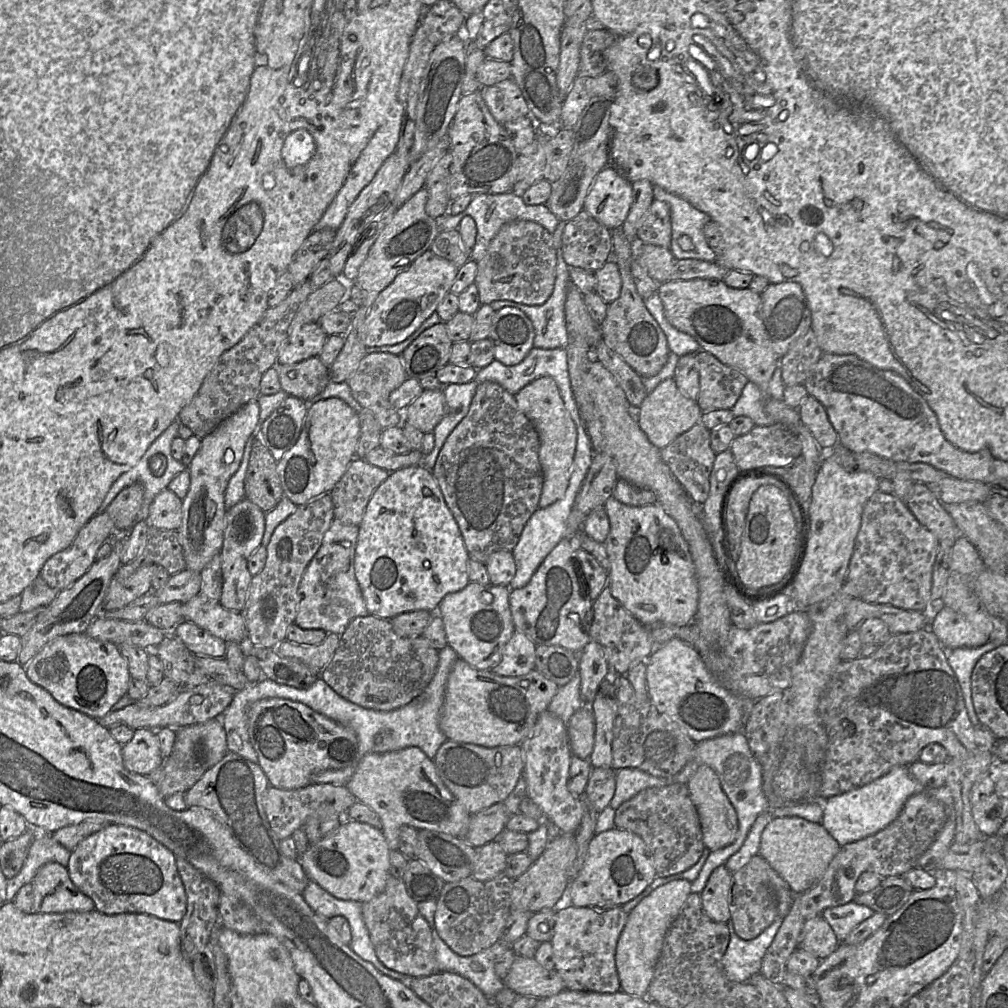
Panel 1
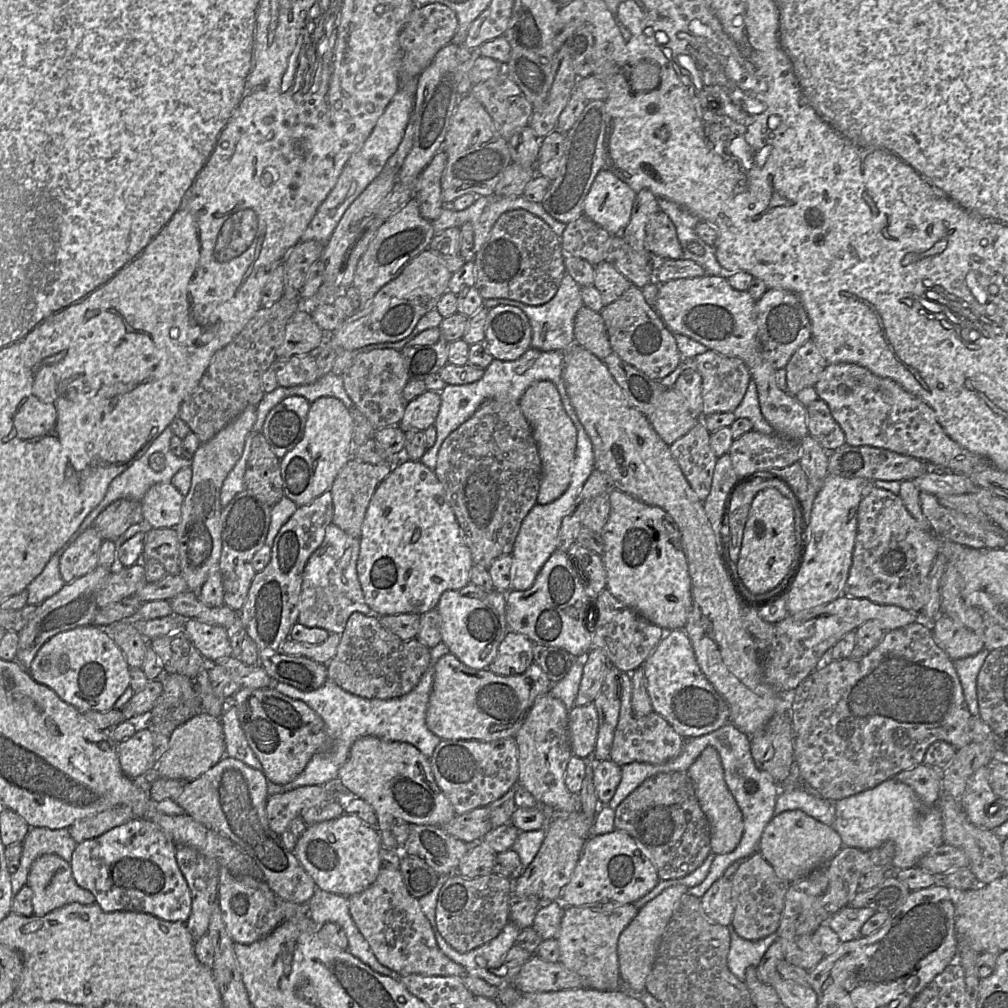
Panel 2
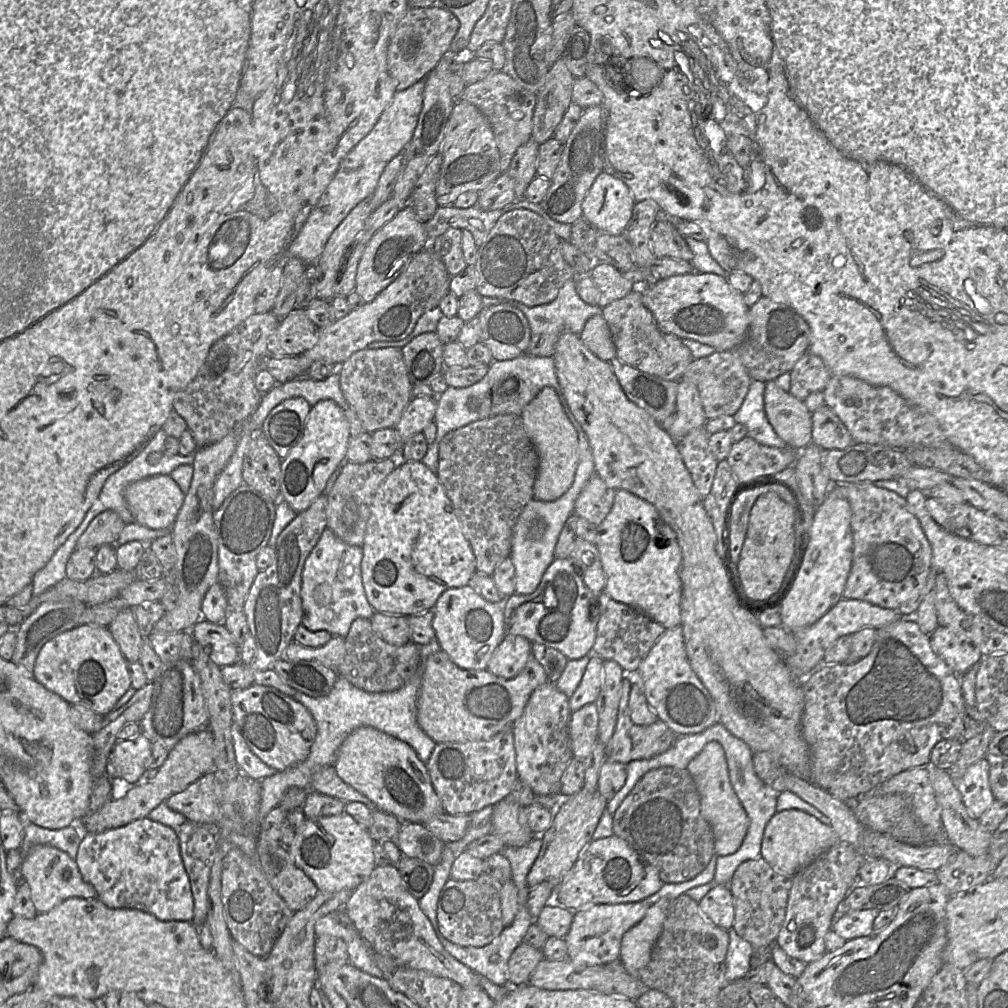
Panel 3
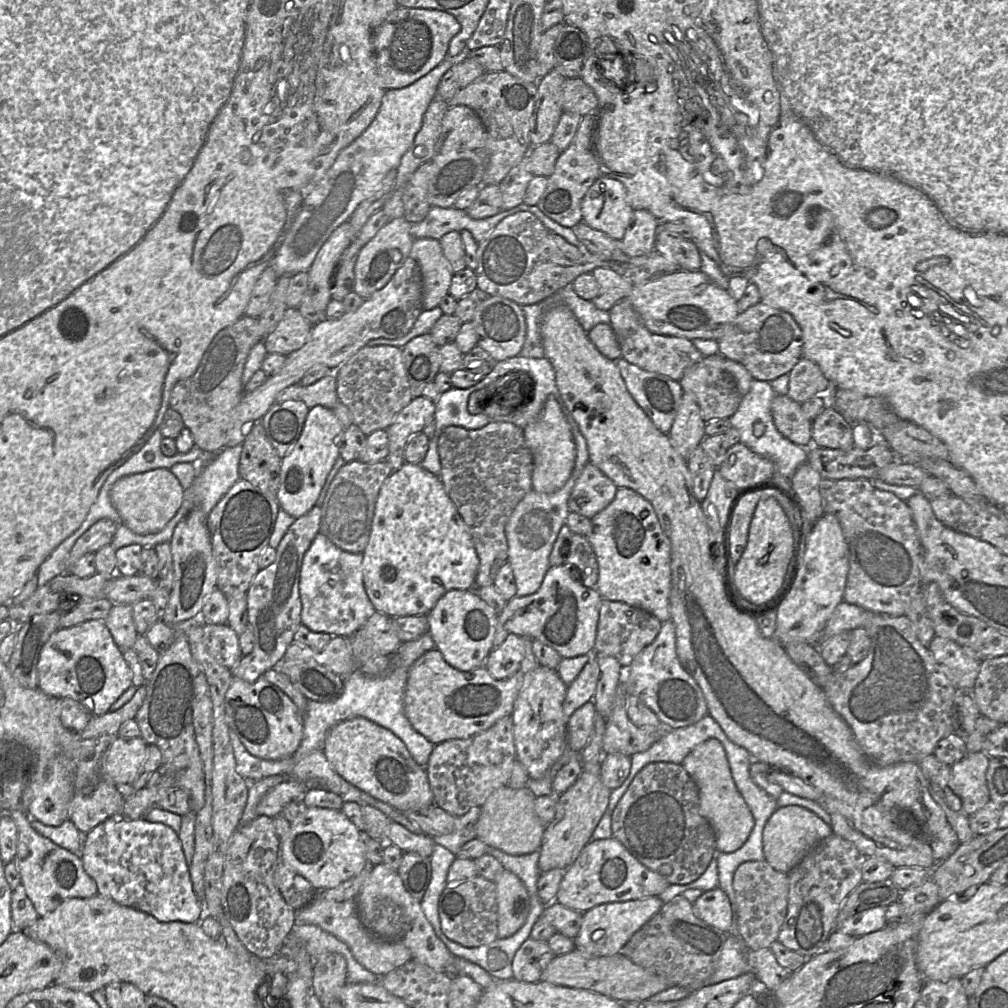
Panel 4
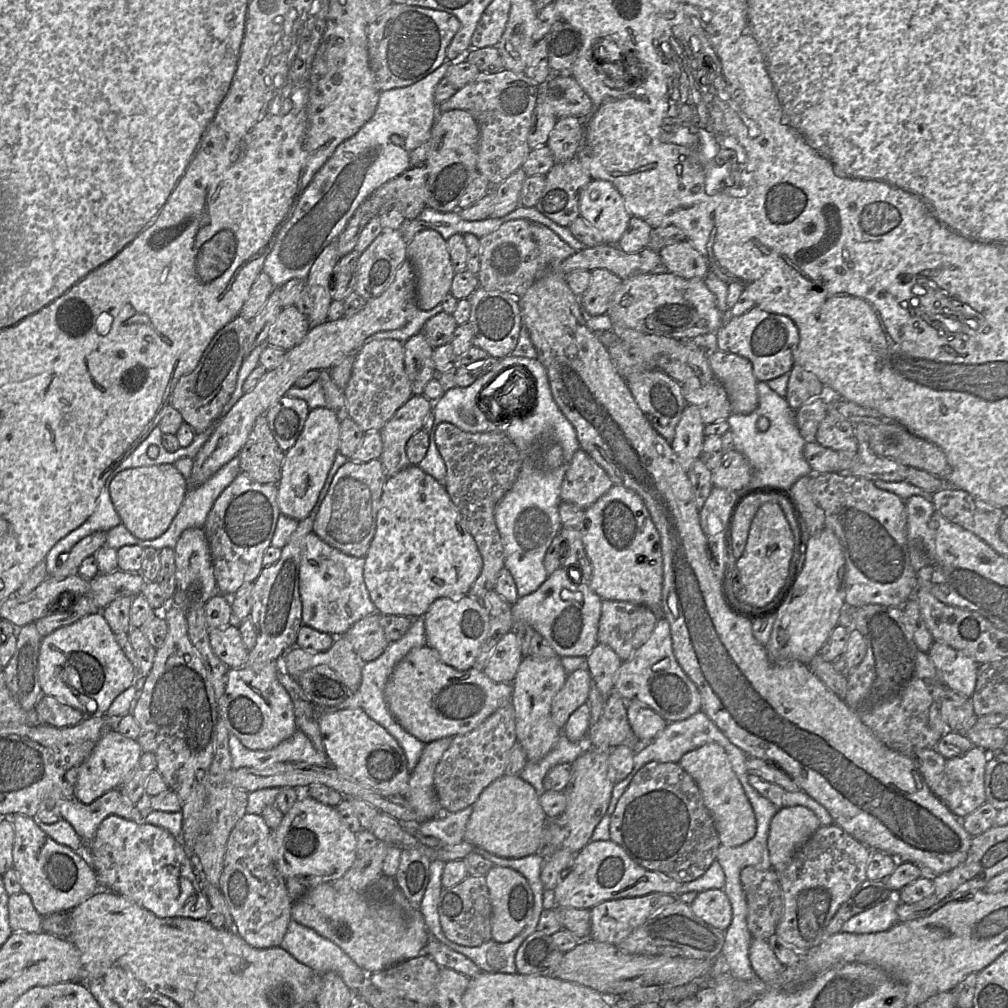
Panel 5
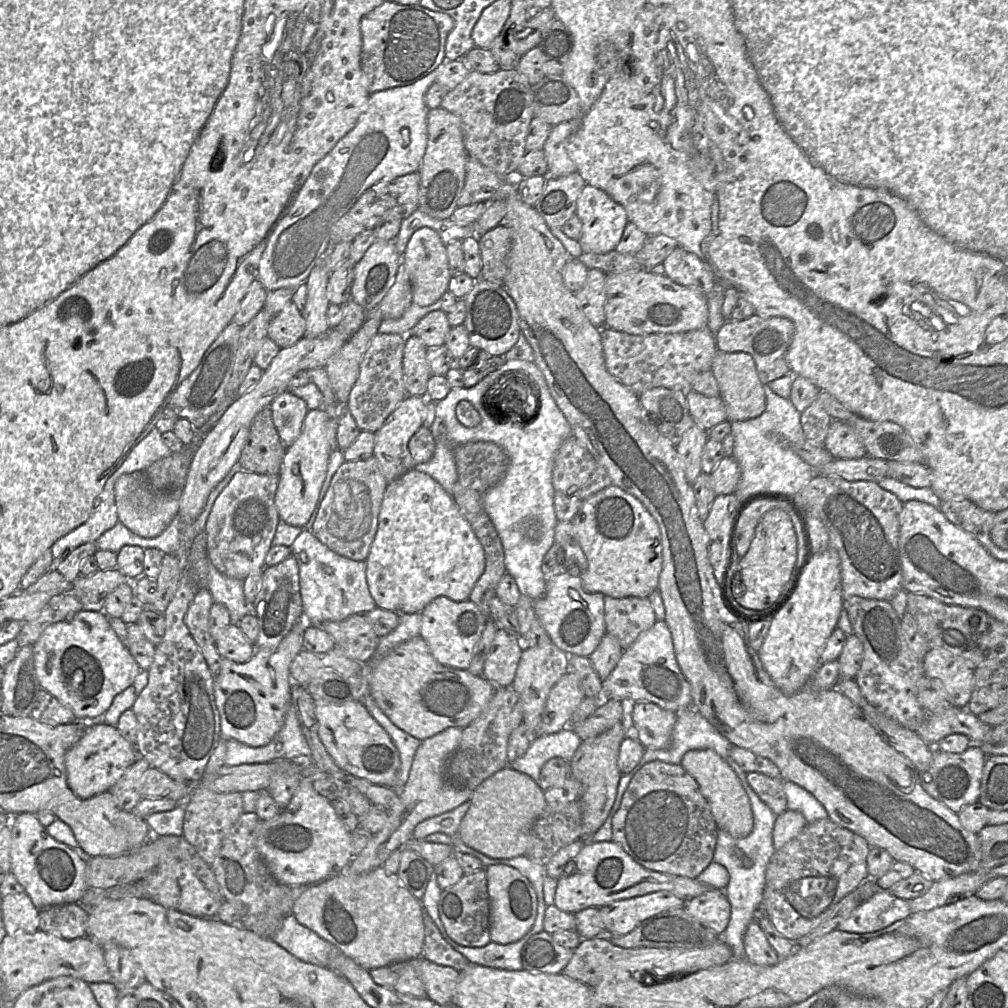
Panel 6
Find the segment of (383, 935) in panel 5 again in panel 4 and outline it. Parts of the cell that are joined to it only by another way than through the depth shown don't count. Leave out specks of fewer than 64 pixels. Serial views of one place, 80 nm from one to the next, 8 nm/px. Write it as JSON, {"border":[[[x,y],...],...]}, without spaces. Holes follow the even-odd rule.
{"border":[[[320,895],[296,912],[296,923],[317,925],[344,942],[354,958],[372,973],[384,976],[413,959],[412,953],[401,943],[384,941],[370,933],[362,924],[355,899],[344,902],[329,901]]]}

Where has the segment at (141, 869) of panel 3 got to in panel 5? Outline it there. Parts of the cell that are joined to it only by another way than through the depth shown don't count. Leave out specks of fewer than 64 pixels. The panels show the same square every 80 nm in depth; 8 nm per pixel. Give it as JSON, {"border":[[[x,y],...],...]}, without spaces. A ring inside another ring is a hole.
{"border":[[[110,815],[101,822],[94,839],[87,846],[89,846],[91,867],[96,875],[98,886],[105,888],[106,892],[120,894],[160,918],[206,919],[211,904],[202,891],[202,886],[196,877],[196,871],[180,839],[177,839],[168,830],[146,822],[137,823]]]}

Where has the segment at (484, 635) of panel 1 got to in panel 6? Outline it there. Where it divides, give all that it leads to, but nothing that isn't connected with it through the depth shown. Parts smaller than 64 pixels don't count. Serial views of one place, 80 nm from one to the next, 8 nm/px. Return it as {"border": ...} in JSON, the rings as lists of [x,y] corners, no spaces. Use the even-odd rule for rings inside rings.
{"border":[[[445,596],[435,598],[421,613],[420,635],[428,644],[433,657],[444,666],[467,670],[488,618],[470,599],[456,602]]]}

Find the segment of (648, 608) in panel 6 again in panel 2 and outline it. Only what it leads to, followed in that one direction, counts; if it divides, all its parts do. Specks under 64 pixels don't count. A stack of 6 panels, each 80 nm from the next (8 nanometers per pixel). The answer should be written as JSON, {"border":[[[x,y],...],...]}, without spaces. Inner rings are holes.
{"border":[[[606,588],[594,600],[593,610],[597,622],[592,632],[592,646],[603,650],[609,664],[621,673],[632,673],[641,667],[666,633],[620,602]]]}

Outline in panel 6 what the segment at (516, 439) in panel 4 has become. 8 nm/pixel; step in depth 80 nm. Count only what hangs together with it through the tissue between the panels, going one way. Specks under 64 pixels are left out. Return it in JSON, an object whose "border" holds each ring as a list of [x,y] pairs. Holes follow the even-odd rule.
{"border":[[[469,442],[453,449],[457,469],[457,481],[452,491],[452,498],[459,511],[471,525],[480,541],[485,554],[485,569],[470,593],[469,599],[479,608],[485,617],[490,619],[490,601],[496,596],[496,588],[506,573],[504,550],[494,524],[484,508],[486,492],[497,485],[506,475],[509,457],[506,451],[493,442]]]}

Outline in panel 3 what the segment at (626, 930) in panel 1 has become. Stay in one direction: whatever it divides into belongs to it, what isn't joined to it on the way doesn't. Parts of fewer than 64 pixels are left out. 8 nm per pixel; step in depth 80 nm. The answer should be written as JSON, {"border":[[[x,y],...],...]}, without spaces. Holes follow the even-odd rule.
{"border":[[[661,898],[650,905],[643,919],[624,933],[619,960],[630,975],[638,977],[639,971],[648,964],[671,900]]]}

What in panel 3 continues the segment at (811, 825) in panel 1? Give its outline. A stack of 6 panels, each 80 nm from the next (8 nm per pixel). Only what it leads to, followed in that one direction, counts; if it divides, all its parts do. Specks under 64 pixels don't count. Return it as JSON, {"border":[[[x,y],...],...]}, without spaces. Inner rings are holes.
{"border":[[[798,809],[776,811],[765,827],[760,856],[778,873],[793,877],[838,842],[832,827],[814,816]]]}

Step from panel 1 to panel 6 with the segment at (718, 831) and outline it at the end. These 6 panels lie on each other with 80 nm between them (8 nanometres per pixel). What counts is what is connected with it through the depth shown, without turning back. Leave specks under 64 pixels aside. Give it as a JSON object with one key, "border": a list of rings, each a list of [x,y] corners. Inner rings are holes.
{"border":[[[699,749],[686,752],[680,765],[698,783],[718,829],[734,838],[747,837],[754,827],[752,807],[739,778],[727,762],[713,750]]]}

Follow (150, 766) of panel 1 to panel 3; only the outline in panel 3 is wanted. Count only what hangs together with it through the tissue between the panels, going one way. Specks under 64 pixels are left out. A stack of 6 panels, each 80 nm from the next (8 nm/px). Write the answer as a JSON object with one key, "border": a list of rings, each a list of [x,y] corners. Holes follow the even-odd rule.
{"border":[[[141,732],[135,737],[126,740],[117,740],[108,760],[108,774],[113,779],[121,779],[126,786],[136,784],[141,776],[148,770],[152,755],[152,742]]]}

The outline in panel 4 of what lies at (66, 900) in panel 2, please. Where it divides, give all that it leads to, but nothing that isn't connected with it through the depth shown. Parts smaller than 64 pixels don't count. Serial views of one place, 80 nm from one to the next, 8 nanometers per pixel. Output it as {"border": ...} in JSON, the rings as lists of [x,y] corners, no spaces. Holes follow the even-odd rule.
{"border":[[[19,811],[8,812],[18,830],[15,858],[27,896],[39,917],[55,910],[62,901],[69,898],[90,898],[98,893],[96,882],[86,873],[82,860],[65,848],[40,835],[31,826],[31,817]]]}

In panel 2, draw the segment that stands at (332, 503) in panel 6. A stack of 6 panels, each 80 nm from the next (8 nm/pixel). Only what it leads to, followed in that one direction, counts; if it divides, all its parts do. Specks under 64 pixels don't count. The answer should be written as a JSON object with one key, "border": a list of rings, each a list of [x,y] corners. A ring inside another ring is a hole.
{"border":[[[351,458],[339,472],[330,489],[334,505],[332,523],[347,534],[360,538],[370,501],[377,487],[391,473],[394,465],[394,462],[370,464]]]}

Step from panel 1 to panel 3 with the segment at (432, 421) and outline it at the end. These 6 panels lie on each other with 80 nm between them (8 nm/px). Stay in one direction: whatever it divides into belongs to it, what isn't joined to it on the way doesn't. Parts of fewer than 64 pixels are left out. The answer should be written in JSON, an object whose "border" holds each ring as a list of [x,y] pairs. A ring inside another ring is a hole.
{"border":[[[413,397],[411,399],[395,426],[403,442],[415,434],[421,433],[434,420],[437,397]]]}

